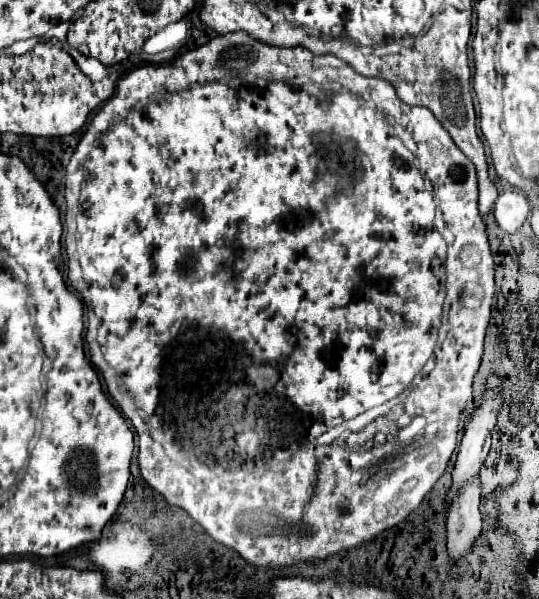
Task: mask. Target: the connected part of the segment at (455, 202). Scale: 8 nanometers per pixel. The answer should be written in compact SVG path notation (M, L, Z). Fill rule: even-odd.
M238 31L238 33L228 33L228 35L220 35L220 37L214 37L214 39L212 39L212 41L208 41L208 43L204 43L204 45L202 45L202 47L196 47L196 49L192 49L192 51L186 51L186 53L182 53L182 55L178 55L178 57L176 57L176 59L174 59L174 61L170 61L170 63L162 63L162 65L142 65L142 67L138 67L138 69L134 69L134 71L130 71L130 73L128 73L128 75L126 75L126 77L122 77L122 79L120 79L120 81L118 81L118 87L116 87L116 93L114 93L114 95L112 95L112 99L110 99L110 101L108 101L108 103L106 103L106 105L104 105L104 107L102 107L102 109L100 109L100 113L98 113L98 115L96 115L96 117L94 117L94 119L92 119L92 121L90 121L90 127L88 127L88 131L86 131L86 133L84 133L84 137L82 137L82 139L80 139L80 143L78 143L78 147L76 147L76 151L74 151L74 155L72 155L72 157L71 157L71 159L70 159L70 163L68 163L68 165L67 165L67 167L66 167L66 177L65 177L65 198L66 198L66 203L67 203L67 211L66 211L66 214L65 214L65 223L64 223L64 244L65 244L65 250L66 250L66 254L67 254L67 263L68 263L68 281L69 281L69 282L70 282L70 285L72 285L72 287L74 287L74 289L76 289L76 291L78 291L78 293L80 293L80 295L82 295L82 297L81 297L81 296L80 296L80 298L81 298L81 299L82 299L82 301L83 301L83 303L84 303L84 305L85 305L85 307L87 307L87 306L92 306L92 309L89 309L89 310L90 310L90 311L91 311L91 312L94 312L94 314L95 314L95 315L96 315L96 319L98 319L98 321L100 321L100 323L98 323L98 329L96 329L96 325L94 325L94 323L92 323L92 325L88 325L88 335L86 335L86 341L88 341L88 345L90 345L90 361L92 361L92 363L94 363L94 367L96 367L96 369L98 369L98 371L100 371L100 373L102 373L102 375L104 375L104 381L106 381L106 387L108 387L108 393L110 393L110 395L112 395L112 399L114 399L114 401L116 401L116 405L118 405L118 407L120 407L120 411L122 411L122 413L124 413L124 417L128 417L128 419L130 419L130 423L132 423L132 425L134 425L134 429L136 429L136 433L138 433L138 439L140 439L140 445L138 445L138 463L140 463L140 471L142 471L142 477L144 477L144 481L146 481L146 483L148 483L148 485L150 485L150 487L152 487L152 489L156 489L156 491L158 491L158 493L162 493L162 495L164 495L164 499L166 499L166 501L168 501L168 503L170 503L170 505L176 505L176 507L182 507L182 509L184 509L184 511L188 511L188 513L190 513L190 517L192 517L192 519L194 519L194 521L198 521L198 523L200 523L200 525L202 525L202 527L204 527L204 529L206 529L206 531L208 531L208 533L210 533L210 535L212 535L212 537L214 537L214 539L216 539L216 541L218 541L218 543L224 543L224 545L226 545L226 547L230 547L230 549L234 549L234 551L238 551L238 553L240 553L240 555L242 555L242 557L244 557L244 559L246 559L246 561L248 561L248 563L250 563L250 565L256 565L256 567L264 567L264 569L268 569L268 567L290 567L290 565L294 565L294 563L302 563L302 561L310 561L310 559L330 559L330 557L334 557L334 555L338 555L338 553L342 553L342 551L348 551L348 549L354 549L354 547L360 547L360 545L364 545L364 543L368 543L368 541L374 541L374 539L376 539L376 537L378 537L378 535L380 535L380 533L384 533L384 531L388 531L388 529L392 529L392 527L396 527L396 525L398 525L398 523L402 523L402 521L404 521L404 519L406 519L406 517L408 517L408 515L410 515L410 513L412 513L412 511L414 511L414 509L416 509L416 507L418 507L418 505L420 505L420 503L422 503L422 499L424 499L424 497L426 497L426 493L428 493L428 491L430 491L430 489L432 489L432 487L434 487L434 483L436 483L436 481L438 481L438 479L440 479L440 475L442 475L442 473L444 473L444 471L446 471L446 465L448 465L448 461L450 461L450 457L452 457L452 454L453 454L453 453L454 453L454 449L456 449L456 439L458 439L458 429L460 429L460 415L462 415L462 411L464 411L464 407L466 407L466 405L468 405L468 403L470 403L470 401L472 401L472 383L474 383L474 375L476 375L476 373L478 373L478 367L480 367L480 359L482 359L482 345L484 345L484 333L486 333L486 327L488 327L488 321L490 321L490 301L492 301L492 297L494 297L494 261L492 261L492 255L490 255L490 253L492 253L492 251L490 251L490 243L488 243L488 235L486 235L486 225L484 225L484 221L482 221L482 219L480 219L480 215L478 215L478 207L476 207L476 205L478 205L478 181L476 181L476 167L474 167L474 163L472 163L472 161L470 161L470 159L468 159L468 157L466 157L466 155L464 155L464 153L462 153L462 151L460 151L460 149L458 149L458 147L456 147L456 145L454 145L454 141L452 141L452 137L450 137L450 135L448 135L448 133L446 133L446 131L444 131L444 127L442 127L442 123L440 123L440 121L438 121L438 119L434 119L434 115L432 115L432 111L430 111L430 109L426 109L426 107L412 107L412 105L406 105L406 103L404 103L404 101L402 101L402 99L400 99L400 97L398 97L398 95L396 95L396 91L394 91L394 87L392 87L392 85L390 85L390 83L388 83L388 81L384 81L384 79L374 79L374 77L364 77L364 75L360 75L360 73L356 73L356 71L354 71L354 69L350 69L350 65L346 65L346 63L344 63L344 61L340 61L340 59L338 59L338 57L334 57L334 55L326 55L326 57L318 57L318 55L314 55L314 53L312 53L312 51L308 51L308 49L306 49L306 47L294 47L294 49L284 49L284 47L272 47L272 45L262 45L262 43L260 43L260 41L256 41L256 39L252 39L252 37L248 37L248 35L246 35L246 33L242 33L242 31ZM350 155L354 155L354 185L352 185L352 181L348 181L348 179L350 179L350 177L348 177L348 175L346 175L346 171L348 171L348 167L350 167ZM432 194L433 194L433 198L434 198L434 200L435 200L435 201L436 201L436 203L438 203L438 207L440 207L440 213L437 213L437 214L438 214L438 215L436 215L436 216L434 216L434 209L436 209L436 205L434 205L434 201L432 201ZM335 342L338 342L338 343L340 343L340 344L342 344L342 345L343 345L343 347L342 347L342 349L338 349L338 351L336 351L336 353L334 353L334 349L330 349L330 347L331 347L331 346L332 346L332 345L334 345L334 343L335 343ZM396 397L400 397L400 401L398 401L398 403L396 403L396 405L394 405L394 407L392 407L392 409L390 409L390 411L388 411L388 413L384 413L384 415L380 415L380 417L376 417L376 419L374 419L374 421L370 421L370 423L368 423L368 425L366 425L366 427L362 427L362 429L360 429L360 431L352 431L352 429L342 429L342 427L344 427L344 425L346 425L346 423L348 423L348 421L350 421L350 419L356 419L356 417L360 417L360 413L364 413L364 411L368 411L368 409L370 409L370 407L376 407L376 405L382 405L382 403L386 403L386 401L388 401L388 399L396 399ZM279 417L291 417L291 418L292 418L292 417L294 417L294 419L296 419L296 417L298 417L298 419L296 419L296 421L292 421L292 423L280 423L280 425L282 425L282 427L280 427L280 429L272 429L272 427L274 427L274 425L272 425L272 423L278 423L278 421L279 421ZM336 427L338 427L338 429L342 429L342 433L340 433L340 435L338 435L338 437L336 437L336 439L334 439L334 441L332 441L332 443L330 443L330 445L322 445L322 447L316 447L316 448L315 448L315 447L314 447L314 441L316 441L316 437L322 437L322 433L324 433L324 431L330 431L330 429L336 429ZM230 431L238 431L238 439L234 439L234 447L238 447L238 451L246 451L246 453L262 453L262 455L246 455L246 453L238 453L238 451L234 451L234 475L230 475L230 451L226 451L226 439L232 439L232 433L230 433Z

